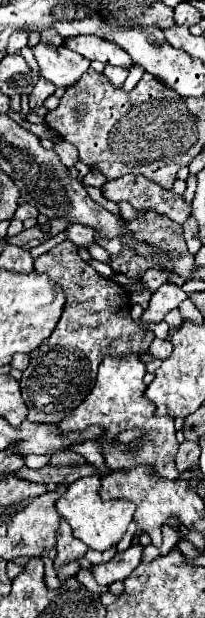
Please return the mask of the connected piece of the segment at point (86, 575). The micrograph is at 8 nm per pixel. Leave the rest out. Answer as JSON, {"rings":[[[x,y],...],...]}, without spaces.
{"rings":[[[81,568],[80,573],[76,575],[76,579],[88,587],[88,591],[94,591],[94,593],[102,593],[102,591],[108,591],[108,587],[100,587],[96,581],[94,581],[94,575],[90,569]]]}

